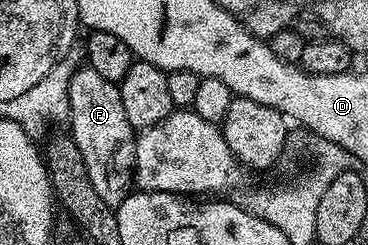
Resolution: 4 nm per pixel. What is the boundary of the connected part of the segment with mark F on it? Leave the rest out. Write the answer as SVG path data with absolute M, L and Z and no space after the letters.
M87 66L78 67L69 80L69 119L68 131L71 133L75 146L79 146L79 154L83 154L84 165L90 174L90 180L107 206L117 209L127 199L133 183L133 141L135 129L127 122L127 113L123 111L123 98L118 85L107 82L96 70Z

